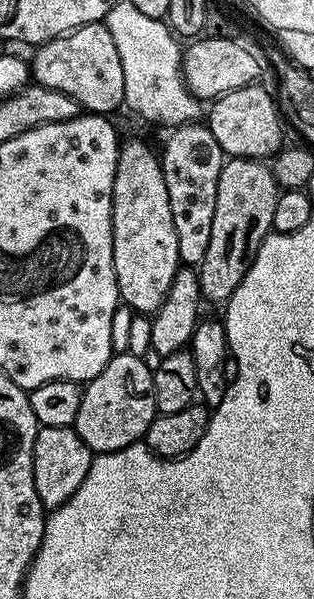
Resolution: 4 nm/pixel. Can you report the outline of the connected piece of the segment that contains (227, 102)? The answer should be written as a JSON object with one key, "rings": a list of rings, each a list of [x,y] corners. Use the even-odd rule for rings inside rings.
{"rings":[[[262,85],[240,87],[231,93],[219,96],[212,100],[207,111],[207,125],[219,141],[222,151],[226,156],[234,159],[260,159],[268,160],[277,154],[283,146],[281,140],[281,127],[283,116],[277,106],[277,101],[272,90],[269,91]]]}

